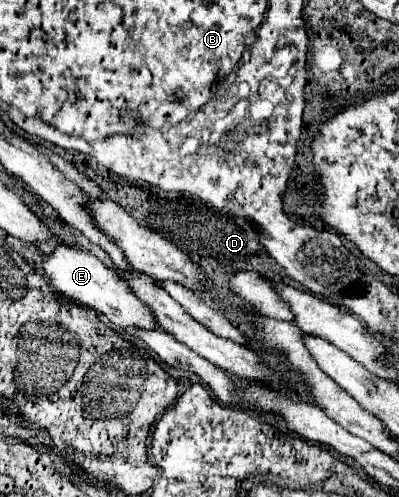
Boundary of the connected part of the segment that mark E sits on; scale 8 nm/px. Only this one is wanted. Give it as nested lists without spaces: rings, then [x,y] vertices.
[[[60,246],[52,258],[44,258],[44,274],[50,278],[56,290],[60,290],[64,296],[72,298],[76,304],[84,304],[94,308],[96,312],[102,312],[116,328],[138,328],[138,330],[156,330],[158,322],[152,314],[152,308],[148,304],[140,302],[140,298],[130,290],[128,282],[118,276],[112,268],[104,266],[98,258],[94,258],[88,252],[74,250],[70,246]]]

